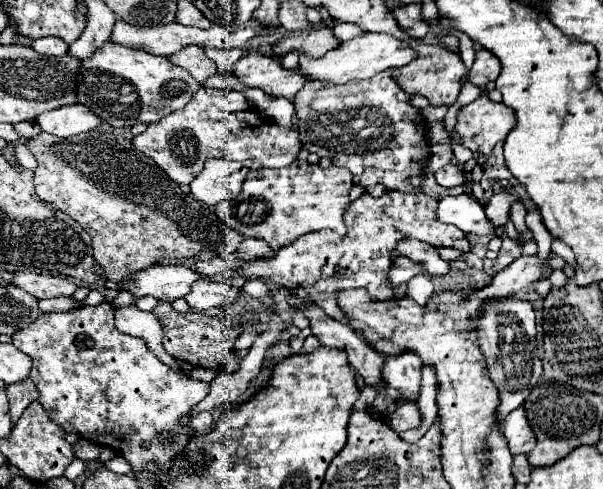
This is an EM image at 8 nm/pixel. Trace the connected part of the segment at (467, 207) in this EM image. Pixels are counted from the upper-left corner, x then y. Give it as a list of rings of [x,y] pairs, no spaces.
[[[467,194],[439,198],[435,216],[445,224],[457,226],[465,234],[491,234],[495,230],[495,226],[485,218],[483,206]]]

